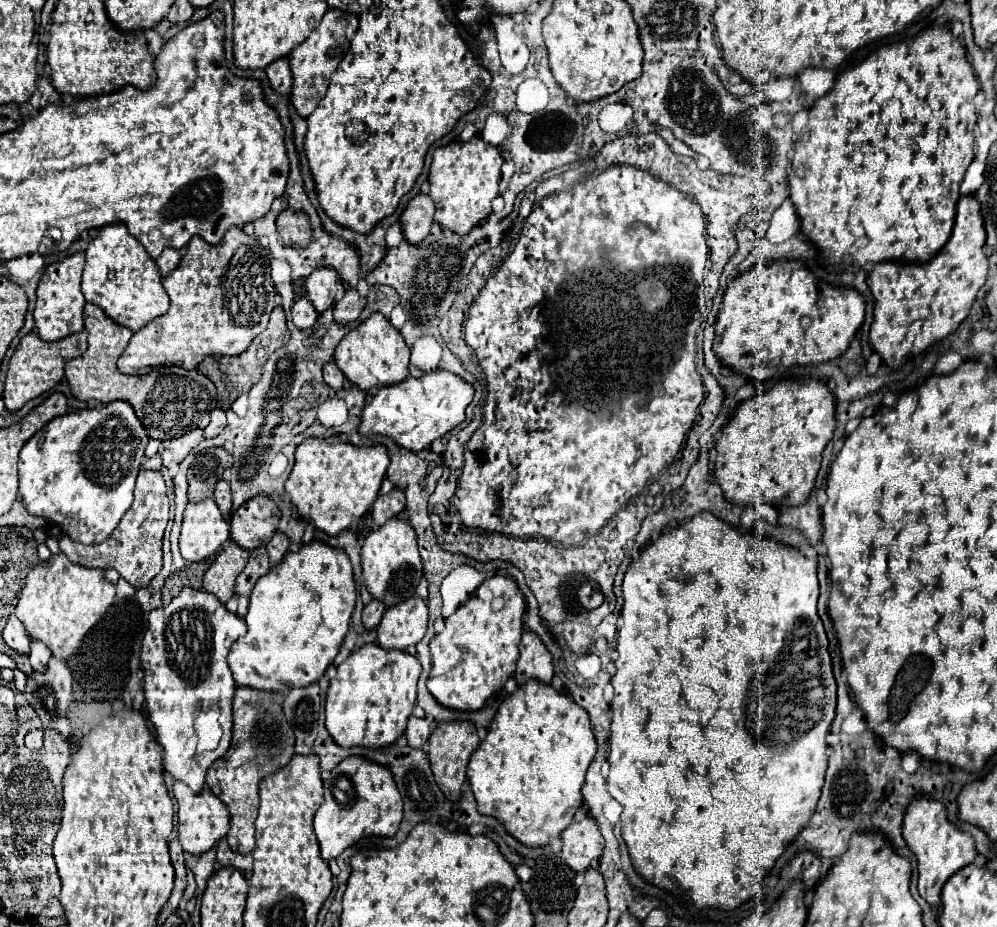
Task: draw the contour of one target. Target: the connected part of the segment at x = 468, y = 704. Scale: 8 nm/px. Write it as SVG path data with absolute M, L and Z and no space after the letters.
M494 574L476 588L476 592L446 618L446 628L430 642L432 672L428 678L430 694L448 708L478 710L486 698L496 694L508 676L514 674L518 660L518 642L522 638L526 602L514 582L504 574Z

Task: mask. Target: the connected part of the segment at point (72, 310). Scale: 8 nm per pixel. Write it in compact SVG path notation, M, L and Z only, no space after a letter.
M76 252L60 262L54 262L46 266L40 282L38 282L38 300L34 308L34 322L36 332L42 340L60 340L72 332L80 332L82 326L82 310L86 304L86 298L80 290L80 278L84 268L84 252Z

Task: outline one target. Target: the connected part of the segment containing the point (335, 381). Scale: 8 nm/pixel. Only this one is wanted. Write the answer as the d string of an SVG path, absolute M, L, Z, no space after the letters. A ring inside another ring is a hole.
M330 360L330 362L324 366L324 380L326 380L332 388L336 388L336 390L340 390L340 388L344 386L344 374L342 374L342 370L336 366L334 360Z

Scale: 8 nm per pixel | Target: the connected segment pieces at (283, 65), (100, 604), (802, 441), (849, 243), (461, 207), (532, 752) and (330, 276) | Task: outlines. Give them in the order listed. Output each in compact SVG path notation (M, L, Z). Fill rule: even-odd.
M288 56L272 62L266 68L266 74L268 74L268 80L270 80L270 84L272 84L274 90L278 90L280 94L290 94L292 72L290 72L290 64L288 64Z
M60 552L50 556L50 560L36 564L28 572L20 600L16 604L16 616L26 626L30 638L42 640L56 658L68 660L78 650L86 632L112 606L114 594L116 584L104 578L104 570L90 570L80 564L72 564Z
M782 378L768 392L744 400L734 418L718 432L714 442L714 476L718 478L724 496L740 506L762 502L774 506L800 506L814 488L822 460L822 450L830 442L836 428L836 398L822 380Z
M934 26L923 30L912 40L903 41L890 46L884 46L864 61L849 67L836 76L836 82L828 94L818 98L814 106L808 110L810 126L804 128L804 132L794 142L794 156L792 156L792 174L790 174L790 200L796 206L796 212L800 216L802 232L820 248L824 262L828 266L834 264L854 264L864 266L866 262L882 262L882 260L902 260L902 262L928 262L932 256L940 252L940 248L948 242L952 226L954 226L954 214L956 214L956 202L960 198L960 184L964 180L964 172L968 164L974 158L972 146L974 146L974 126L976 126L976 108L972 104L972 98L980 90L980 84L976 80L976 74L972 72L972 66L968 62L966 50L959 39L952 35L948 26Z
M474 136L468 142L450 142L446 146L438 146L432 154L428 176L430 198L436 204L434 220L456 234L468 234L470 228L488 218L492 212L490 202L498 196L502 164L504 158L500 150L492 144L486 144L480 136Z
M528 680L522 690L518 688L508 694L500 704L486 738L470 758L466 774L480 814L498 818L522 844L544 846L550 836L560 836L560 832L572 822L574 812L580 808L584 776L594 756L596 738L586 710L550 684L536 684L536 680Z
M316 268L316 272L312 272L306 278L306 292L308 298L312 300L316 312L324 312L330 306L334 306L334 296L336 296L336 272L332 272L332 268Z

